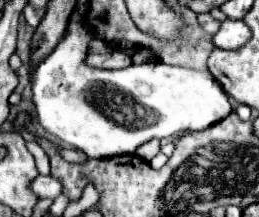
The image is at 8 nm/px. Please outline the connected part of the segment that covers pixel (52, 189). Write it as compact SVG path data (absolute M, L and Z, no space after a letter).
M38 176L38 178L32 182L30 188L32 188L34 194L40 196L40 198L52 198L52 200L54 200L56 196L62 194L62 184L60 184L60 180L56 180L54 176Z

